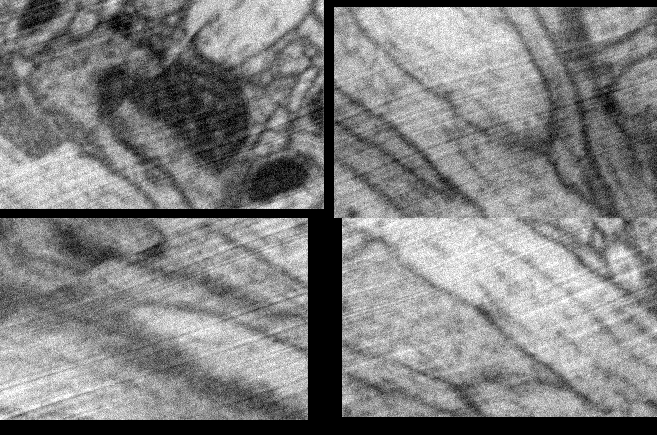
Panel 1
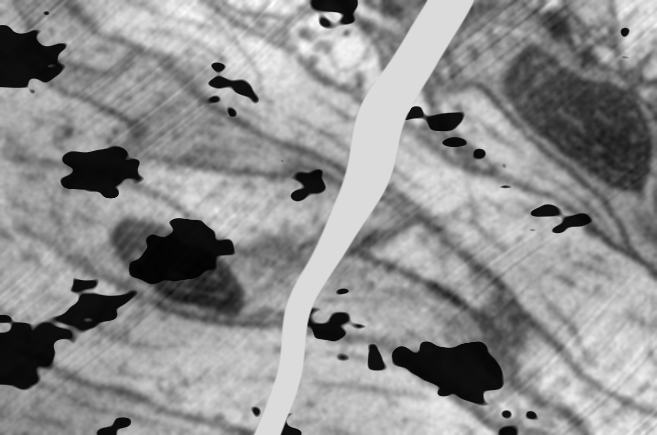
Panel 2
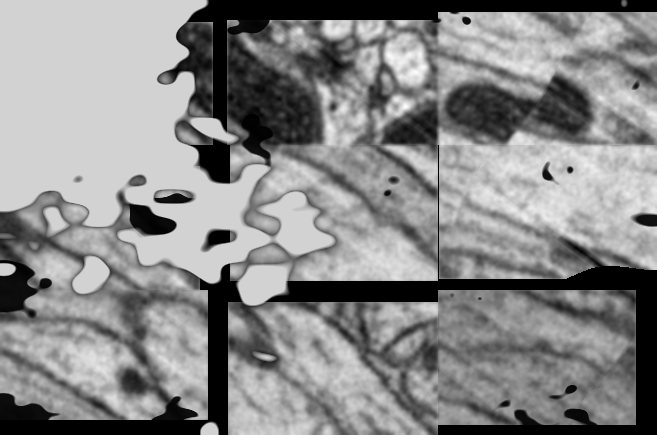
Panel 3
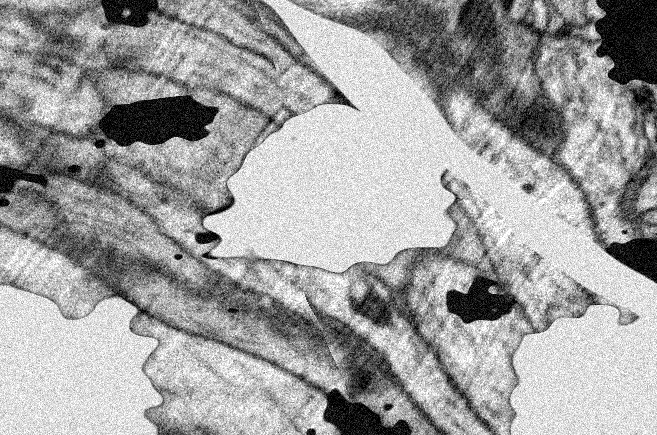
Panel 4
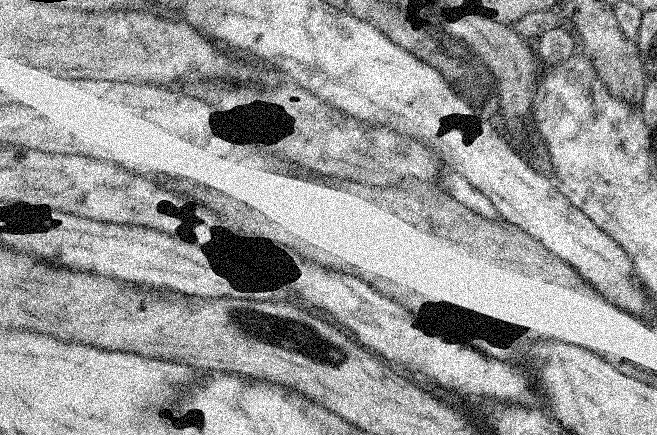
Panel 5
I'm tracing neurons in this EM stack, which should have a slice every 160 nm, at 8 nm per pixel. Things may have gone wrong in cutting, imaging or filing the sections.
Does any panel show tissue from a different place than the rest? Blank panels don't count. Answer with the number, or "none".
none

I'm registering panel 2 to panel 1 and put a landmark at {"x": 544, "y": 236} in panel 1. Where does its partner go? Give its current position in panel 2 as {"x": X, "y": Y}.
{"x": 262, "y": 30}

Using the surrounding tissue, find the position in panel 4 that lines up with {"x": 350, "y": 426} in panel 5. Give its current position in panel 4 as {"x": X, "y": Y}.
{"x": 279, "y": 382}

